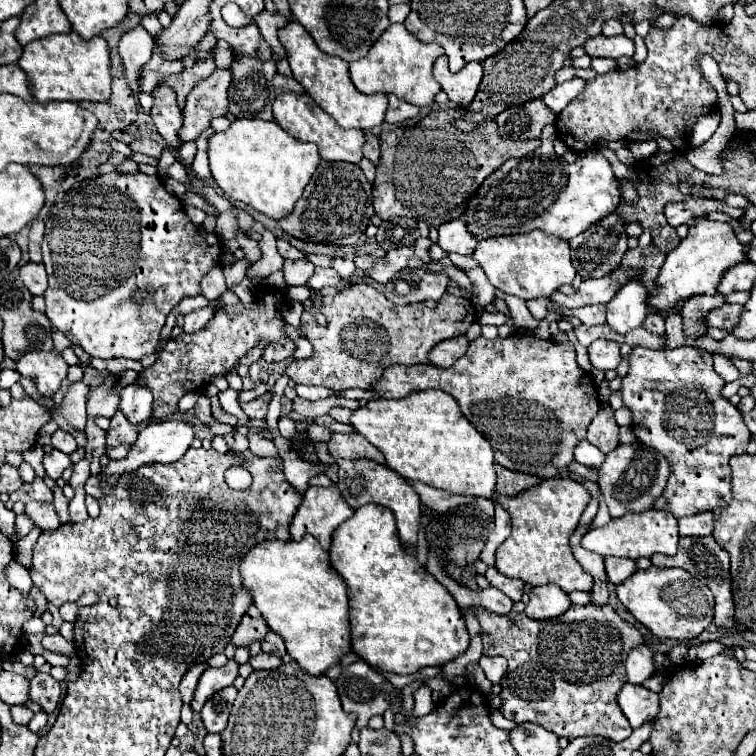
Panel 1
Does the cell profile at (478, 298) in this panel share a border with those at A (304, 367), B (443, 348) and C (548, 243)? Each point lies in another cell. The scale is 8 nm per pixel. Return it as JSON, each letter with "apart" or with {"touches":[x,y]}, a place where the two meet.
{"A":{"touches":[474,306]},"B":"apart","C":{"touches":[487,277]}}

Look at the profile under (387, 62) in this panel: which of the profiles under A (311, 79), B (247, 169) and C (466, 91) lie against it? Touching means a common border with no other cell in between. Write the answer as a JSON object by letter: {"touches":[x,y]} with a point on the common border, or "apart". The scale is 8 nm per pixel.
{"A":{"touches":[358,89]},"B":"apart","C":{"touches":[433,74]}}

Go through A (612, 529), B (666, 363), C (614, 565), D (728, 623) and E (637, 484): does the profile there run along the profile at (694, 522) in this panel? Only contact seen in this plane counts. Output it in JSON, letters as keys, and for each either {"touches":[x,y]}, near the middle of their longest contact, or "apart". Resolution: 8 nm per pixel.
{"A":{"touches":[678,527]},"B":{"touches":[696,513]},"C":"apart","D":{"touches":[695,536]},"E":"apart"}

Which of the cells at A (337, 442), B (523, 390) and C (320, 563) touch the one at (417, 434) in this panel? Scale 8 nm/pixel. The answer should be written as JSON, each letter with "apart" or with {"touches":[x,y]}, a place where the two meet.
{"A":{"touches":[372,445]},"B":{"touches":[459,409]},"C":"apart"}

